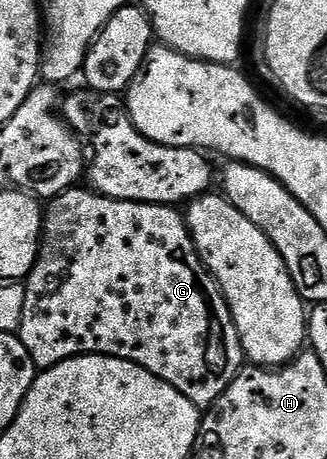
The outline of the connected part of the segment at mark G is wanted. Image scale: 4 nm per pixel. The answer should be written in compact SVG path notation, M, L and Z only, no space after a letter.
M72 187L56 197L50 198L43 218L42 240L39 254L31 273L25 278L25 311L17 330L21 343L29 351L40 370L53 367L70 357L82 357L88 353L100 353L103 357L120 357L126 361L137 363L145 367L153 375L157 375L165 383L169 383L181 395L185 395L195 405L214 406L223 393L234 383L239 370L244 368L243 344L239 338L237 327L231 318L231 309L214 275L203 264L202 256L195 249L195 240L191 238L191 231L187 227L184 214L178 208L170 205L150 205L140 201L118 201L112 197L103 197L90 187Z

